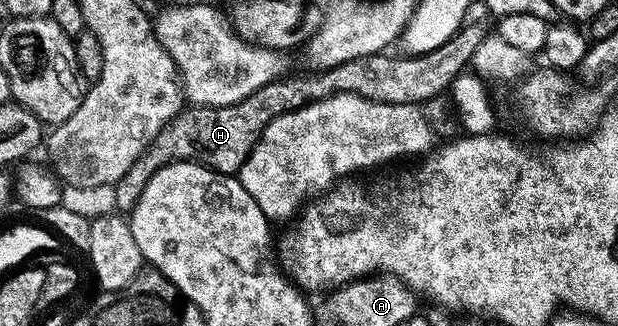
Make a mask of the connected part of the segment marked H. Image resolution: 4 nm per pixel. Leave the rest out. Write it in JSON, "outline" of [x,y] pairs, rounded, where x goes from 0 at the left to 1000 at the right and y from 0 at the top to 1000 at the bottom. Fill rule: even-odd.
{"outline":[[[749,71],[736,110],[704,160],[684,172],[652,169],[652,184],[636,184],[631,166],[584,172],[570,190],[552,196],[532,221],[510,230],[510,245],[466,245],[445,252],[409,282],[398,307],[361,331],[296,328],[285,362],[278,362],[252,411],[252,423],[236,451],[233,472],[207,509],[207,534],[183,567],[184,626],[193,653],[207,656],[220,632],[233,571],[265,509],[283,503],[286,491],[312,491],[345,515],[354,534],[382,534],[398,503],[405,463],[417,445],[424,405],[456,344],[471,344],[490,319],[523,294],[539,294],[544,282],[568,282],[608,313],[623,319],[688,322],[688,307],[702,307],[709,291],[727,285],[728,261],[746,221],[762,206],[770,150],[790,104],[780,74]]]}

